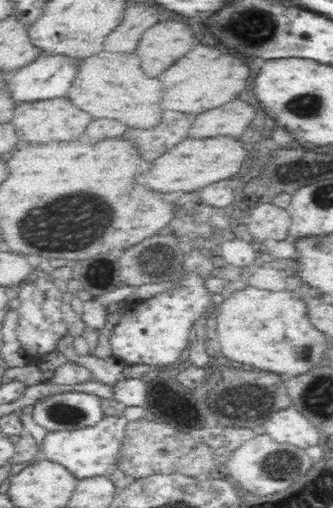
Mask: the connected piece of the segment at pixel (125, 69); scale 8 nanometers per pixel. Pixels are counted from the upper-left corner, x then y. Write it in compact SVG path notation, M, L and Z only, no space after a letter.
M98 53L78 67L66 97L72 105L96 119L116 119L128 127L148 129L158 123L160 95L160 83L144 75L138 67L138 59L122 53Z

